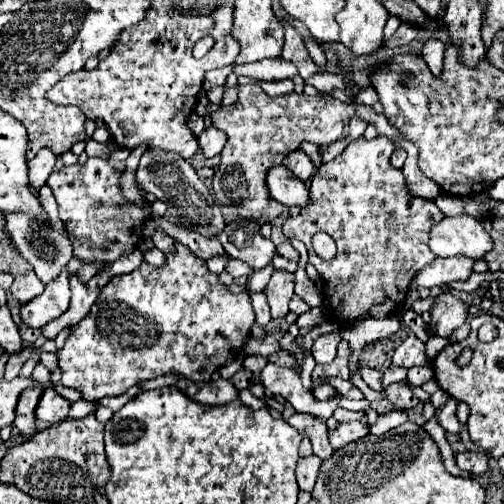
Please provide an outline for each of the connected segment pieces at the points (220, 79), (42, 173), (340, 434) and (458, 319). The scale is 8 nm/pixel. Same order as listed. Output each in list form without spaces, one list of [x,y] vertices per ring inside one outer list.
[[[221,67],[221,69],[213,69],[209,73],[205,73],[205,81],[203,81],[203,89],[211,91],[217,85],[225,85],[227,75],[231,73],[231,67]]]
[[[41,149],[41,151],[29,161],[29,187],[31,187],[31,189],[39,191],[39,189],[47,183],[49,175],[51,175],[53,169],[55,169],[55,161],[57,161],[57,157],[53,155],[51,149]]]
[[[345,421],[339,423],[337,431],[329,435],[329,443],[333,449],[341,449],[353,441],[359,441],[361,437],[369,435],[369,425],[361,423],[361,421]]]
[[[441,285],[441,293],[435,299],[429,313],[431,313],[429,329],[433,335],[439,335],[439,337],[449,337],[459,325],[465,323],[469,315],[467,305],[451,293],[449,285]]]

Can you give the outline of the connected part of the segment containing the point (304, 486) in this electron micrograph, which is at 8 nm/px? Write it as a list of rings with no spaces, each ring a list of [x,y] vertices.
[[[311,455],[307,459],[299,459],[297,483],[299,483],[301,491],[307,491],[307,493],[313,491],[313,485],[317,481],[317,473],[319,473],[319,465],[321,465],[321,459],[317,455]]]

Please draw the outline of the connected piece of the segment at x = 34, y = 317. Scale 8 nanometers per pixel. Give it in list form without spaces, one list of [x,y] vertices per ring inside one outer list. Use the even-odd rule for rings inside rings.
[[[63,269],[63,273],[57,279],[45,285],[45,291],[39,297],[19,307],[21,321],[31,329],[39,329],[45,323],[57,319],[61,313],[65,313],[69,307],[69,301],[71,301],[69,273],[67,269]]]

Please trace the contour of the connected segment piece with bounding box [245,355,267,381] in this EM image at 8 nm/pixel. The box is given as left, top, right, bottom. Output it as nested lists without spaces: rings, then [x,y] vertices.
[[[249,355],[245,359],[245,367],[249,367],[255,373],[255,381],[259,381],[259,373],[265,365],[267,365],[267,357],[261,357],[261,355]]]

